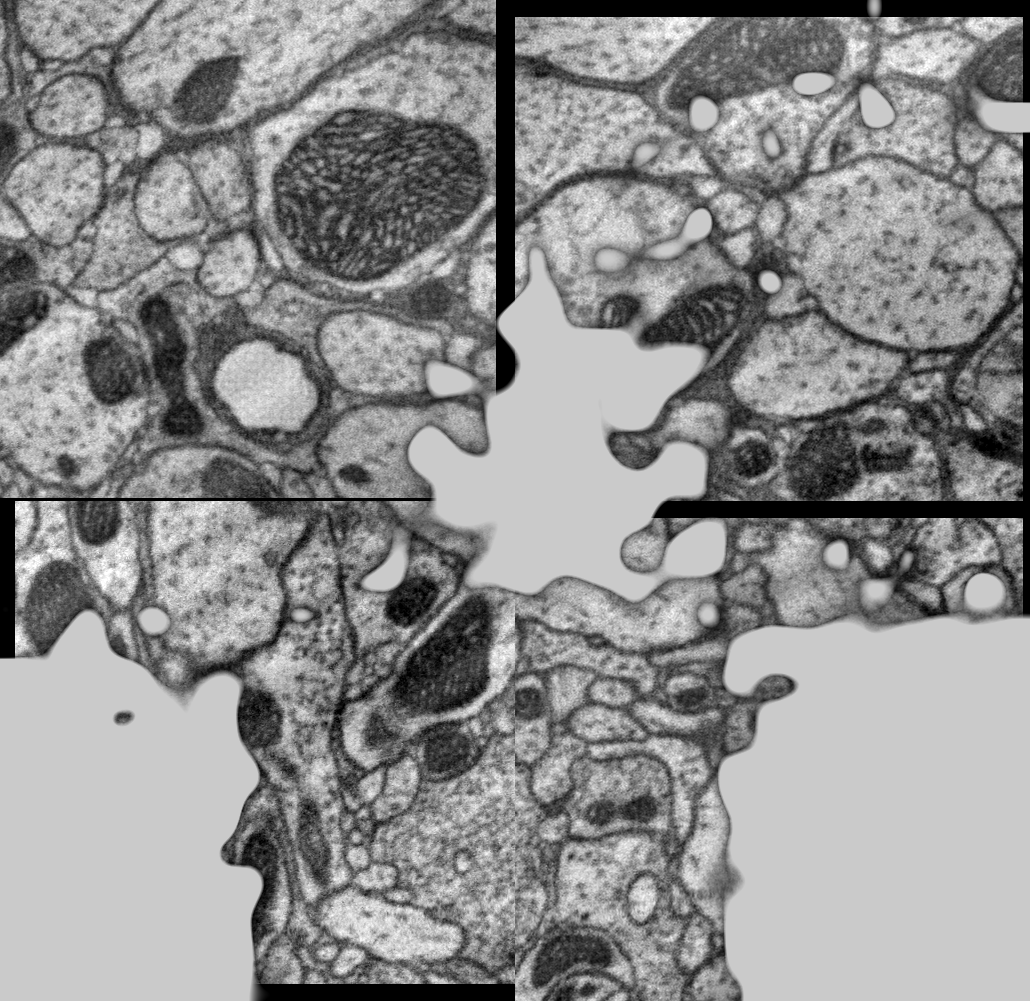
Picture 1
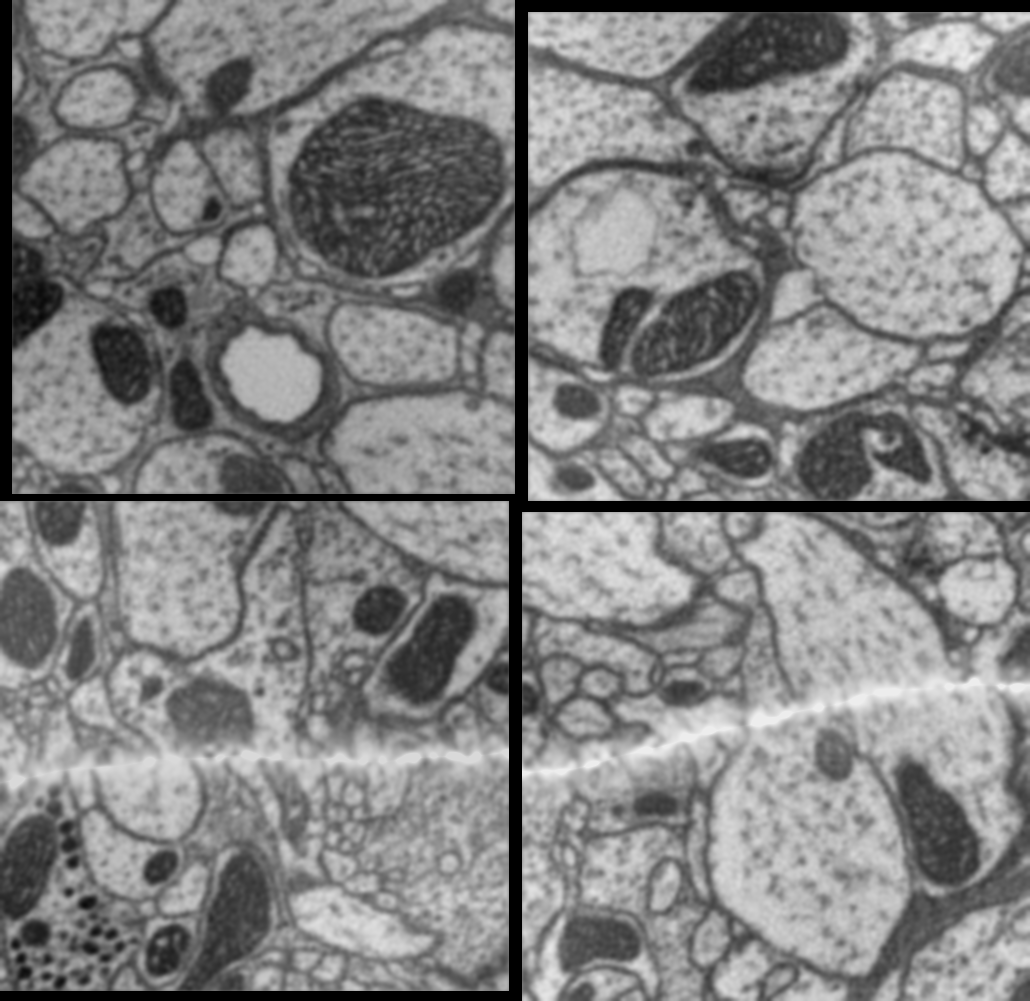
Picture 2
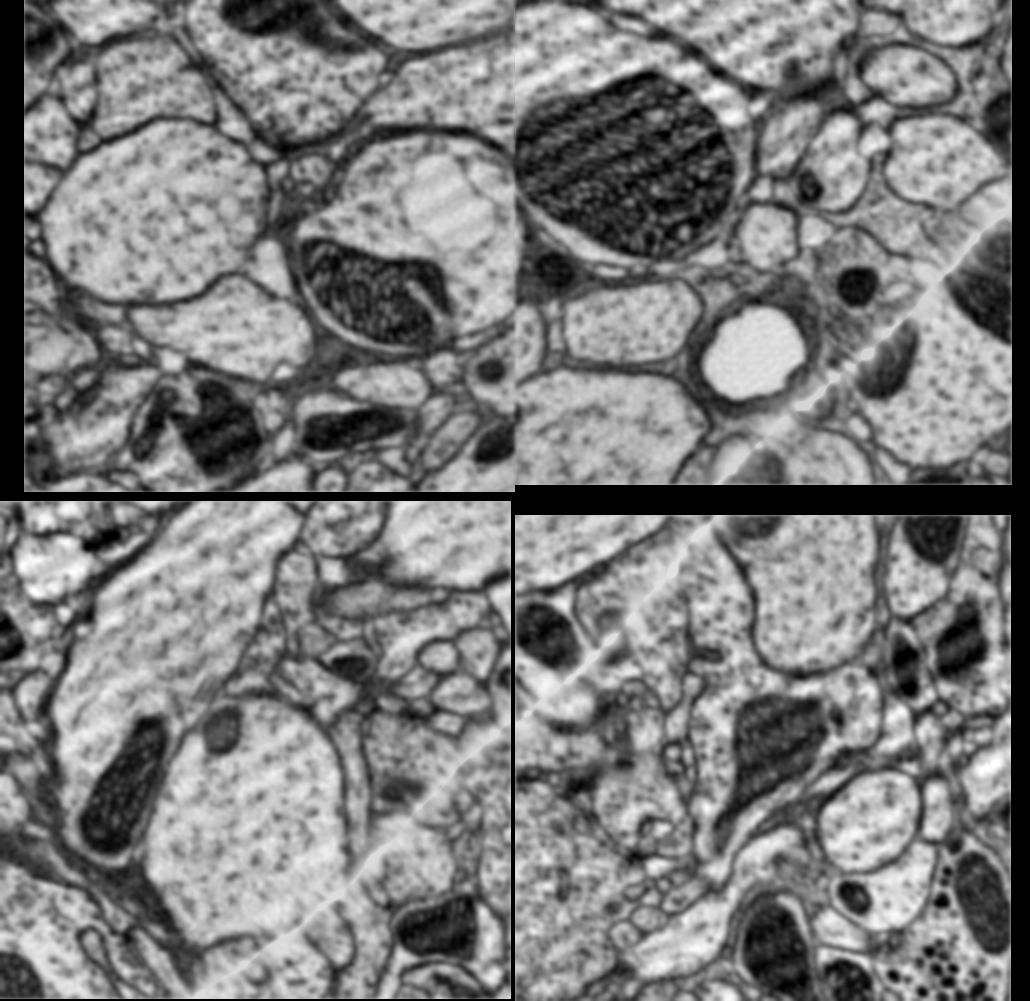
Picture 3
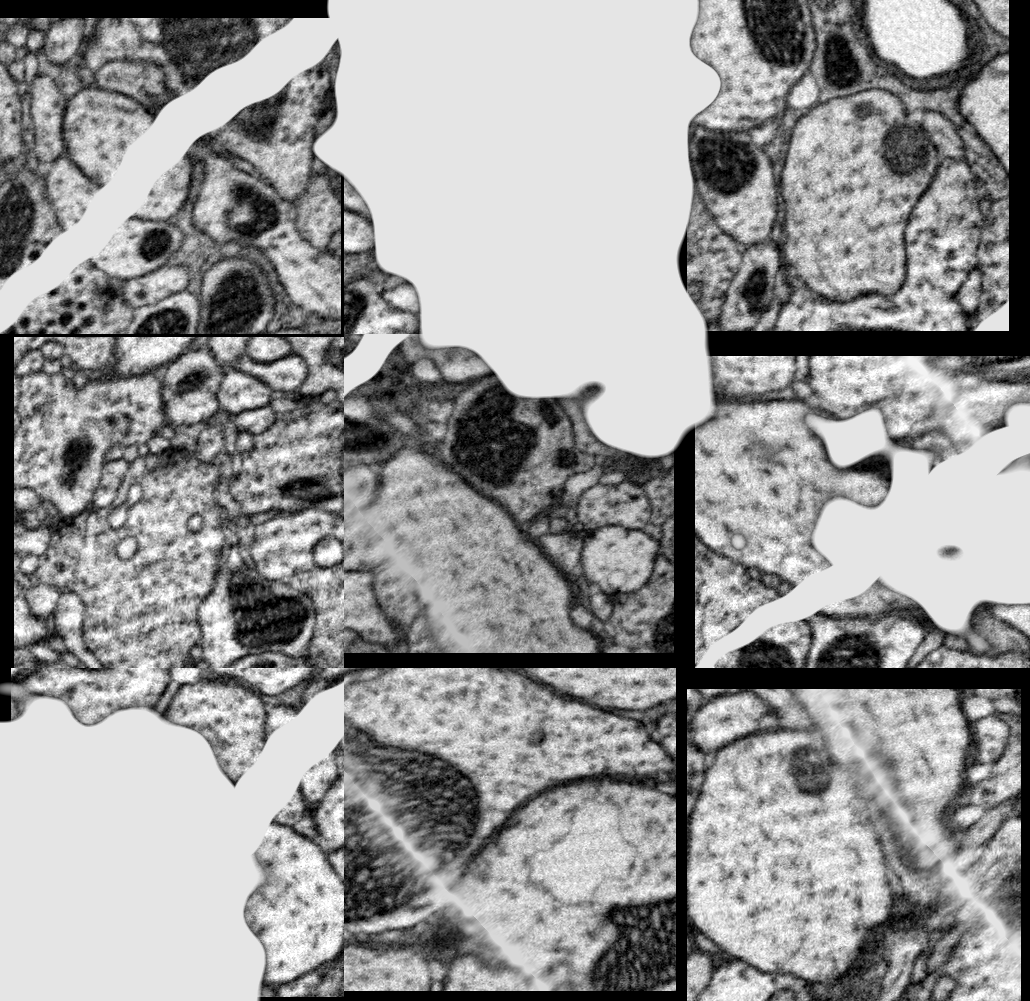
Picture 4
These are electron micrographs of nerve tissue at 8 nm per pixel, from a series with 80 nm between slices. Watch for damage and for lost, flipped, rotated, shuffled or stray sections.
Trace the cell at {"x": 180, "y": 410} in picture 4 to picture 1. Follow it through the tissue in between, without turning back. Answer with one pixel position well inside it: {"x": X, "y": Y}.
{"x": 521, "y": 718}

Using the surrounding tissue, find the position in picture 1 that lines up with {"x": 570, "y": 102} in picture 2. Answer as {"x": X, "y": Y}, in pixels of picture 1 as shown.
{"x": 561, "y": 105}

